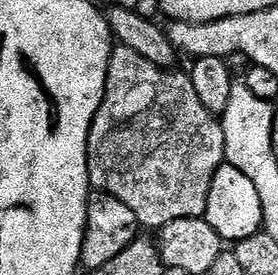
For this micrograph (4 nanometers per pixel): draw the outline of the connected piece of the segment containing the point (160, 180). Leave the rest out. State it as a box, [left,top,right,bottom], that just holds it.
[87,45,226,231]

